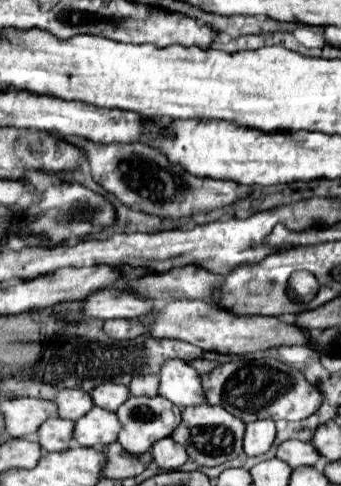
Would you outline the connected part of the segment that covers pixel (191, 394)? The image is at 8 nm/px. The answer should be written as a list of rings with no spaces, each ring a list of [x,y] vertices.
[[[169,359],[159,371],[159,395],[177,407],[205,403],[205,393],[197,371],[181,359]]]

